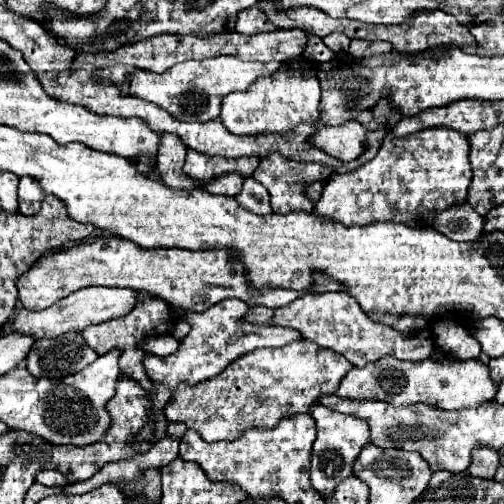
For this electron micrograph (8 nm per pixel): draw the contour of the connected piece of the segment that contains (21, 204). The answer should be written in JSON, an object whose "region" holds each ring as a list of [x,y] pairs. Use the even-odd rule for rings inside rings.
{"region":[[[30,176],[20,178],[20,186],[18,186],[18,212],[24,216],[34,216],[36,210],[40,210],[40,204],[44,200],[44,192],[40,188],[40,184],[36,184],[36,180],[32,180]]]}

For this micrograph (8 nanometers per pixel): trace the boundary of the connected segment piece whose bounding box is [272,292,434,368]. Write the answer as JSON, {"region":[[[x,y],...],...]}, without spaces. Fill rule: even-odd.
{"region":[[[326,292],[326,294],[306,294],[290,302],[288,306],[276,308],[272,324],[296,328],[304,340],[316,342],[320,348],[334,350],[342,354],[352,366],[364,368],[368,362],[376,362],[386,354],[398,360],[426,360],[434,352],[434,342],[430,332],[420,332],[418,336],[402,336],[394,328],[370,320],[358,302],[346,292]]]}

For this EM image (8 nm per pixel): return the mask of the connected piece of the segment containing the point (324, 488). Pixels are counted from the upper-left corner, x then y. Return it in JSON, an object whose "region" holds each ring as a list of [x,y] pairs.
{"region":[[[314,404],[310,414],[318,426],[318,438],[316,438],[314,448],[312,448],[310,484],[320,496],[326,498],[326,496],[332,496],[332,490],[336,490],[336,484],[340,484],[340,480],[352,476],[356,456],[370,442],[370,430],[368,430],[366,420],[334,412],[322,404]]]}

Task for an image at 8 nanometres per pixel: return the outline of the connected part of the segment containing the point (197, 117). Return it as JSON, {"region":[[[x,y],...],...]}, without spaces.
{"region":[[[218,56],[218,58],[208,58],[208,60],[186,60],[186,62],[180,62],[172,68],[168,68],[162,74],[136,70],[132,74],[128,94],[168,110],[178,120],[208,122],[220,114],[220,102],[226,94],[230,94],[234,90],[248,88],[248,84],[252,84],[256,78],[270,76],[280,66],[282,66],[280,62],[270,62],[270,64],[244,62],[244,60],[238,60],[236,56]]]}

